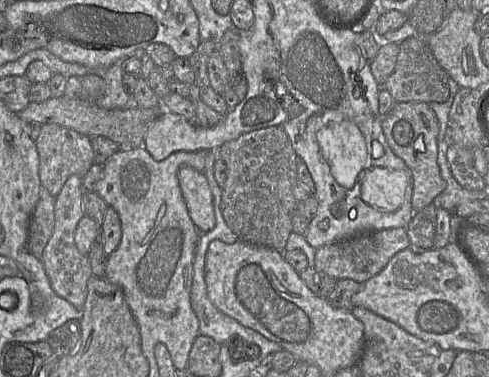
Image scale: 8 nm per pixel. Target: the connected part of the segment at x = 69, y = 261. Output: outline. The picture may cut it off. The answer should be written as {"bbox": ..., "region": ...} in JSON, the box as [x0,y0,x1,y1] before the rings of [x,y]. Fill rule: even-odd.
{"bbox":[40,175,93,312],"region":[[[71,175],[55,198],[54,229],[40,258],[55,293],[81,312],[86,299],[87,282],[93,275],[87,255],[81,254],[74,242],[76,227],[85,215],[82,207],[83,192],[82,177]]]}

